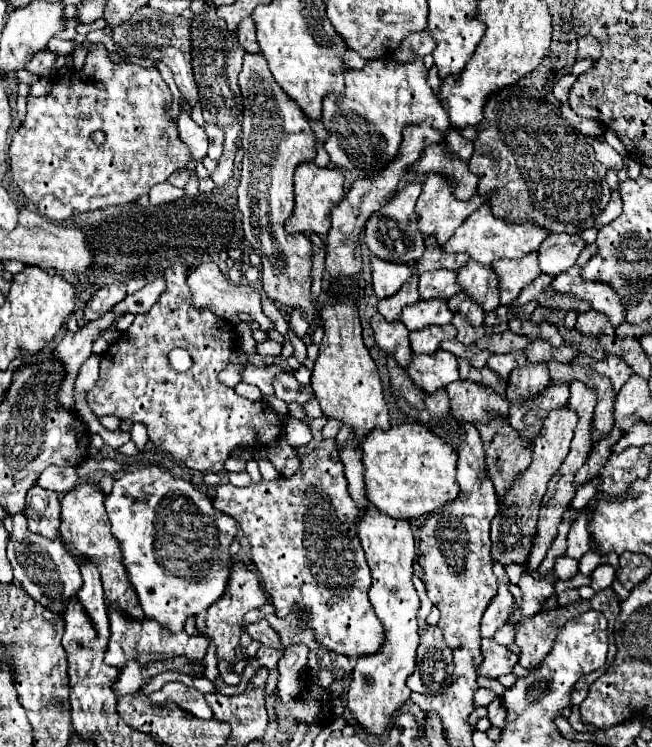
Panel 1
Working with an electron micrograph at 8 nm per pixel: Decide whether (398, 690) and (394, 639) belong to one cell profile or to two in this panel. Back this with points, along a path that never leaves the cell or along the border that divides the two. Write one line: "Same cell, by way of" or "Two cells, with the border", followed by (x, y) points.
Same cell, by way of (398, 689), (406, 670)

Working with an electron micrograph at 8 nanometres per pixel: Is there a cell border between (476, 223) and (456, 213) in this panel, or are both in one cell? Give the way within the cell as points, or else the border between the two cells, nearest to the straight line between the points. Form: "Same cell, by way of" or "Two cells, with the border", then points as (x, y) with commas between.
Two cells, with the border (442, 245), (484, 203)

